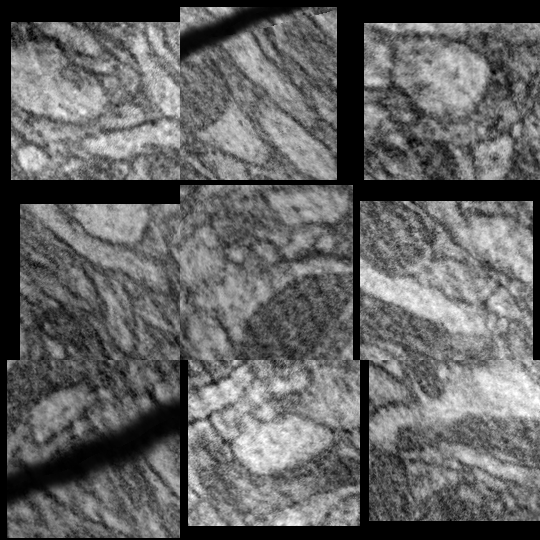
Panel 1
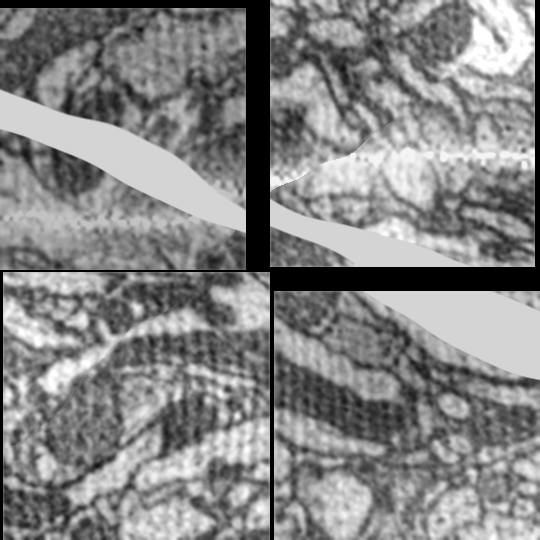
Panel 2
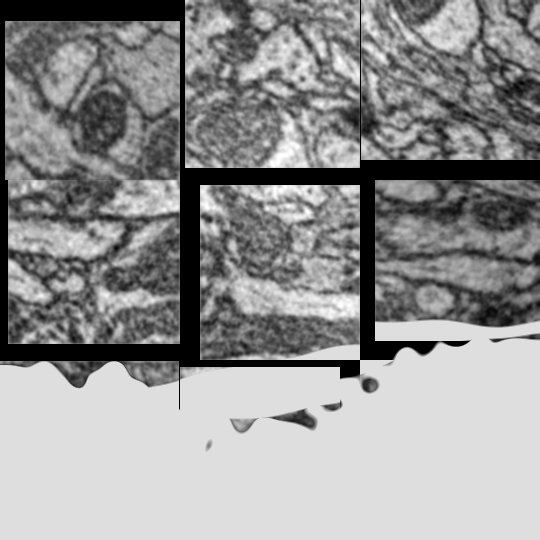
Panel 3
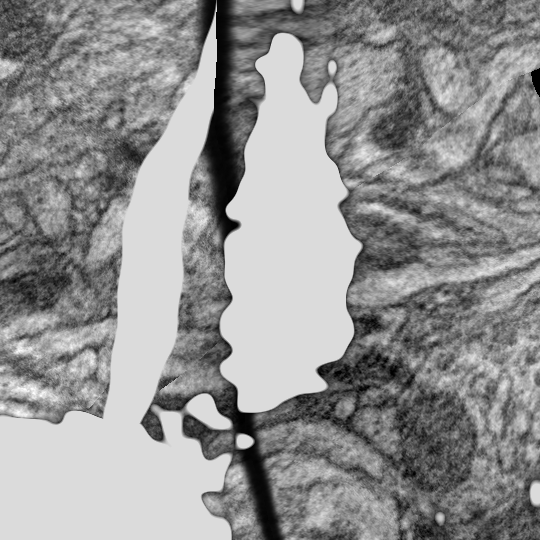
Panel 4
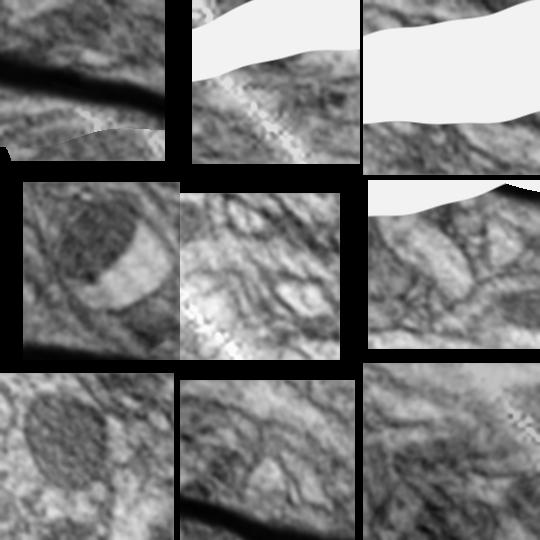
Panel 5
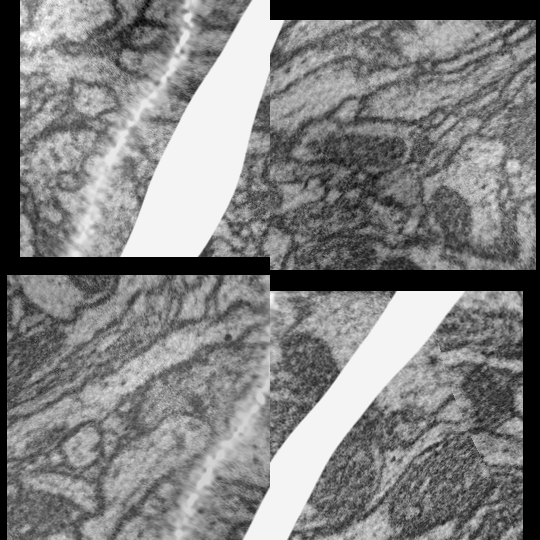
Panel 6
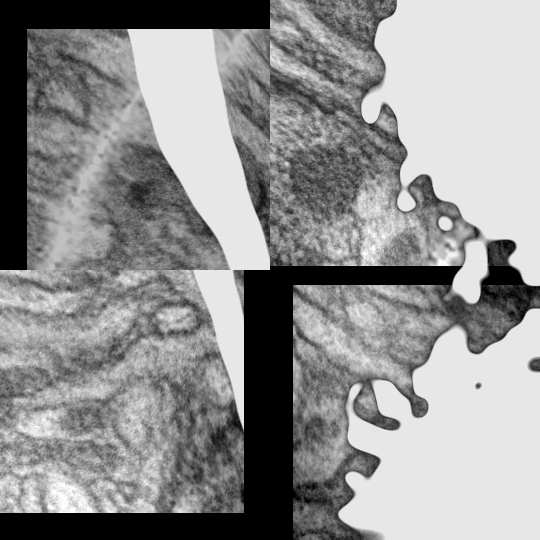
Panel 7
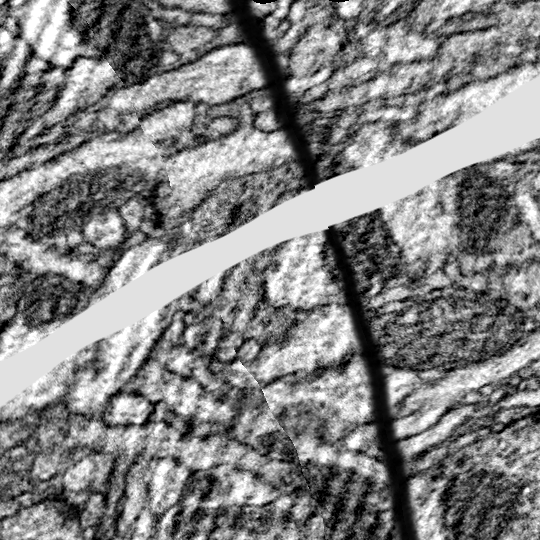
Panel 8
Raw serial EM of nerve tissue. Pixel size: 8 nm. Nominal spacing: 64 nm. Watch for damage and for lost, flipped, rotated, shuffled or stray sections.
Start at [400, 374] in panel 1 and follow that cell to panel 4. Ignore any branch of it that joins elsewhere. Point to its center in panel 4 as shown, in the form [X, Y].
[453, 310]

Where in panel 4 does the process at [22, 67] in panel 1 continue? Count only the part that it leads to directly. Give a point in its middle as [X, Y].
[34, 303]

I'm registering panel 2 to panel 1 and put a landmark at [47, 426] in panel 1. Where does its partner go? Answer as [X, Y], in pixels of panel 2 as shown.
[63, 87]

